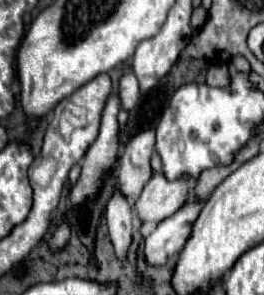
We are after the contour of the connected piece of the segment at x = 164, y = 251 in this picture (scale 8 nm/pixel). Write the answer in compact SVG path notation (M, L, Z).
M188 200L178 212L158 224L158 228L146 238L144 248L144 254L150 264L162 266L170 256L178 254L184 248L188 236L192 234L192 224L200 216L204 204L206 200Z

